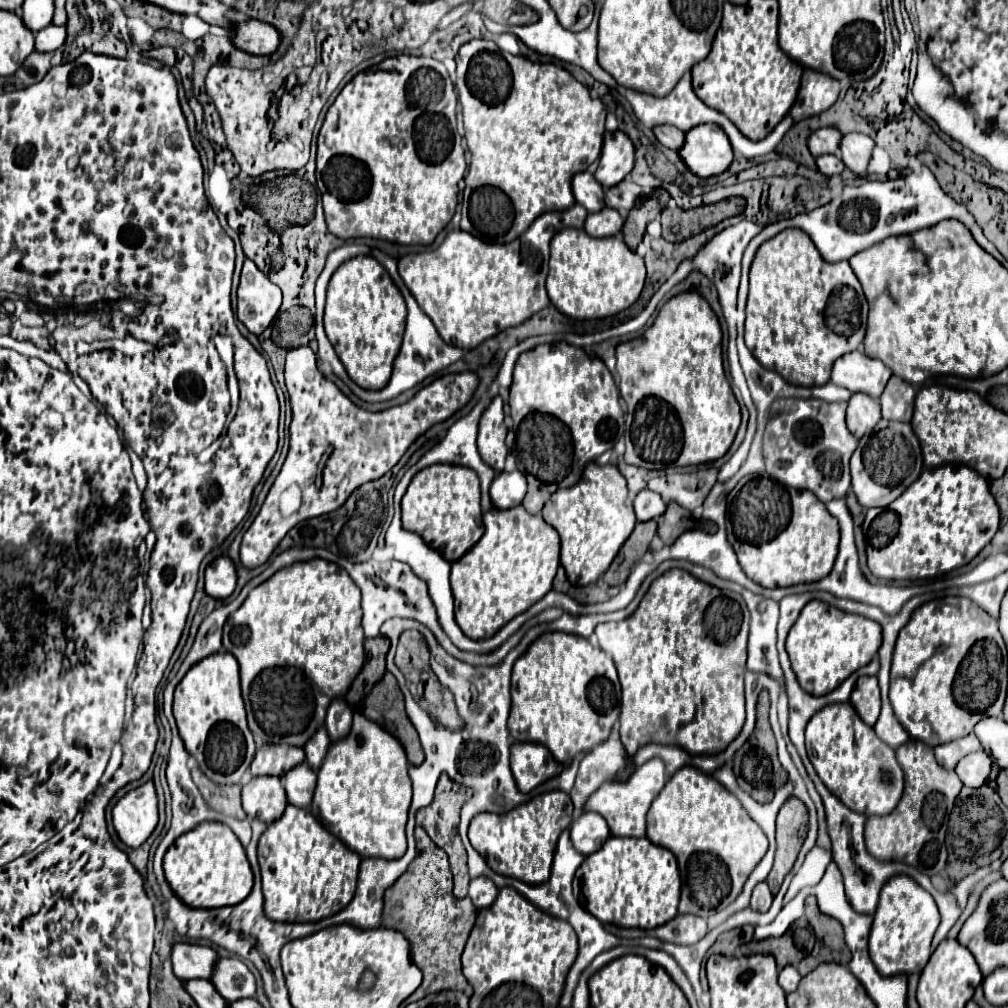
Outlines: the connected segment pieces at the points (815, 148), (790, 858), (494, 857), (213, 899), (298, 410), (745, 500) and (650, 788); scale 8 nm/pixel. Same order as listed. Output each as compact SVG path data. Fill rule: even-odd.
M820 128L810 134L808 150L814 158L818 158L822 154L836 154L838 152L838 138L842 138L842 134L838 134L838 130Z
M788 798L778 812L778 820L776 820L778 848L776 848L774 866L766 878L766 884L770 886L772 894L778 894L784 876L792 870L796 856L802 848L802 842L806 838L806 830L808 830L806 806L802 806L798 798Z
M546 792L506 814L478 814L470 822L468 838L474 850L496 874L510 876L526 884L542 884L546 878L550 878L556 842L560 832L570 826L572 810L574 806L570 806L570 796L566 792Z
M204 822L182 834L164 854L164 874L174 894L190 908L236 906L250 894L254 880L242 844L220 822Z
M310 346L288 350L284 378L292 406L290 450L276 482L272 484L262 504L260 514L242 538L240 562L244 568L262 566L272 556L280 540L288 534L288 530L294 528L298 522L338 510L358 486L382 478L398 464L402 454L418 436L422 436L430 426L448 420L456 410L466 406L466 402L478 388L478 376L474 372L446 374L442 378L436 378L432 384L420 388L416 396L406 404L392 406L382 412L368 412L352 404L336 388L334 382L326 380L320 374L316 366L316 354ZM328 446L333 447L333 452L324 466L322 488L316 490L316 468ZM292 482L298 484L302 490L302 506L298 508L298 512L284 518L278 510L278 500L282 490L286 490Z
M768 478L746 482L730 502L732 546L742 570L764 588L816 582L830 574L838 552L838 522L810 490L782 486Z
M660 758L648 760L646 764L638 766L626 780L608 780L604 782L586 802L586 810L598 812L612 832L612 836L630 836L630 838L642 838L646 834L646 812L652 804L652 800L660 794L664 788L668 776L666 768Z

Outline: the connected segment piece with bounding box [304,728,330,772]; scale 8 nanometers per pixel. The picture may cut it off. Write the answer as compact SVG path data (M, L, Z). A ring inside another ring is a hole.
M322 728L318 730L318 734L314 734L314 738L310 738L310 742L306 742L306 746L304 746L306 762L314 772L322 766L328 746L330 746L330 738L326 738L326 730L322 730Z

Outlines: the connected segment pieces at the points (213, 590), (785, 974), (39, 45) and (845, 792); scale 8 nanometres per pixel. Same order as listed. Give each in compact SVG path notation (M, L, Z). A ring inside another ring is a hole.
M220 556L206 568L204 592L212 598L228 598L236 588L236 568L230 558Z
M786 966L782 972L780 972L780 978L778 978L778 982L780 982L780 986L782 986L782 990L786 992L786 994L790 994L790 992L794 992L796 988L798 988L798 982L802 980L802 976L800 976L800 972L796 970L796 966Z
M50 24L42 30L38 30L36 34L36 50L38 52L50 52L50 50L56 50L64 44L66 40L66 26L56 26L56 24Z
M848 702L824 706L812 716L806 726L806 750L820 780L850 810L864 816L886 816L896 808L904 790L904 772L896 754L858 718Z

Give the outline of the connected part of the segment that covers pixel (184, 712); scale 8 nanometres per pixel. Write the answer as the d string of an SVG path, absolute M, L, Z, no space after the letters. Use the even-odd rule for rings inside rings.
M230 652L212 654L194 664L174 690L174 718L186 750L198 760L200 770L216 784L240 784L242 774L250 768L254 758L254 738L246 724L246 710L238 686L238 662Z

